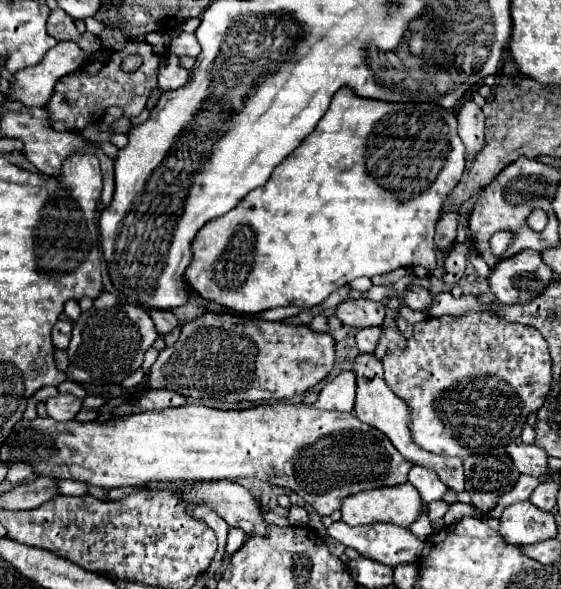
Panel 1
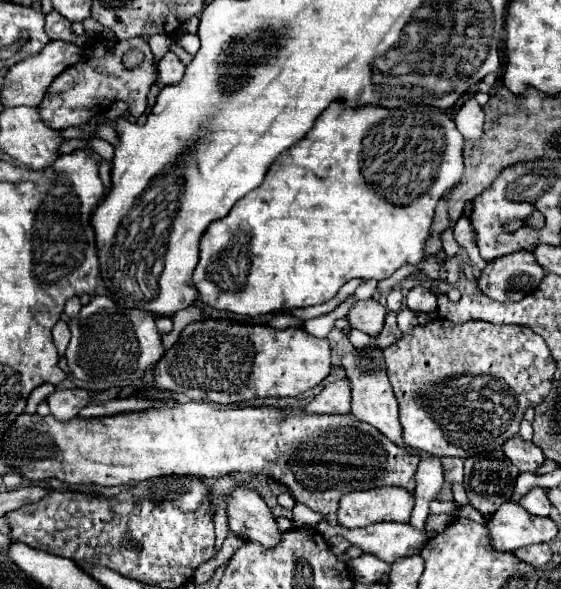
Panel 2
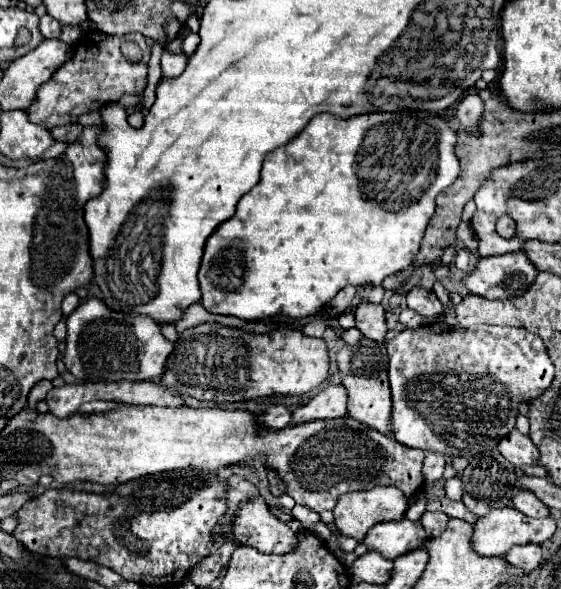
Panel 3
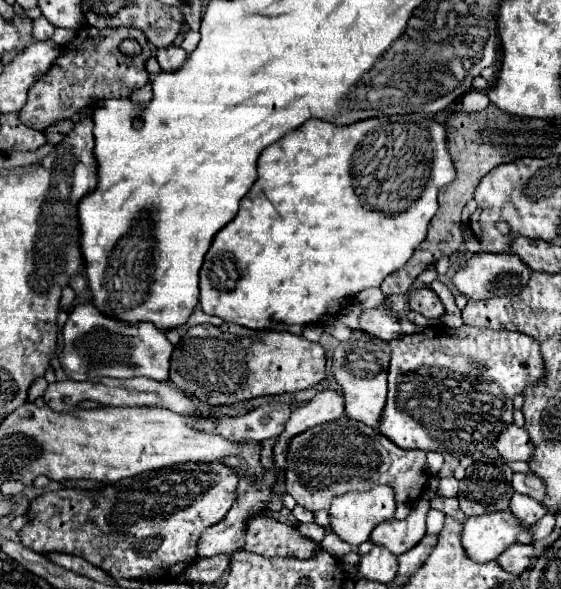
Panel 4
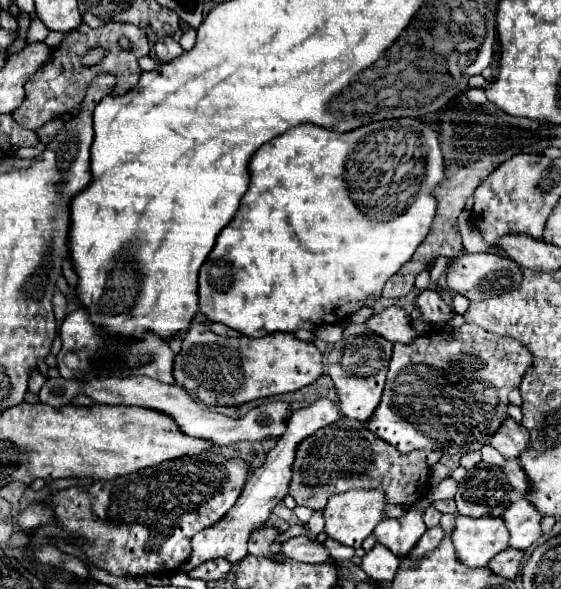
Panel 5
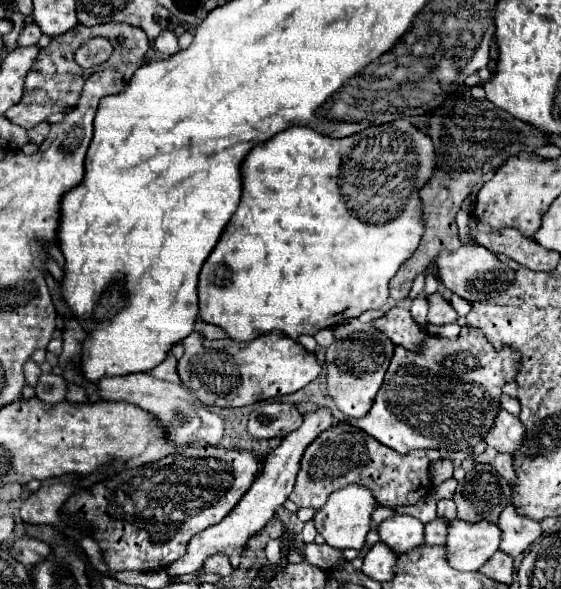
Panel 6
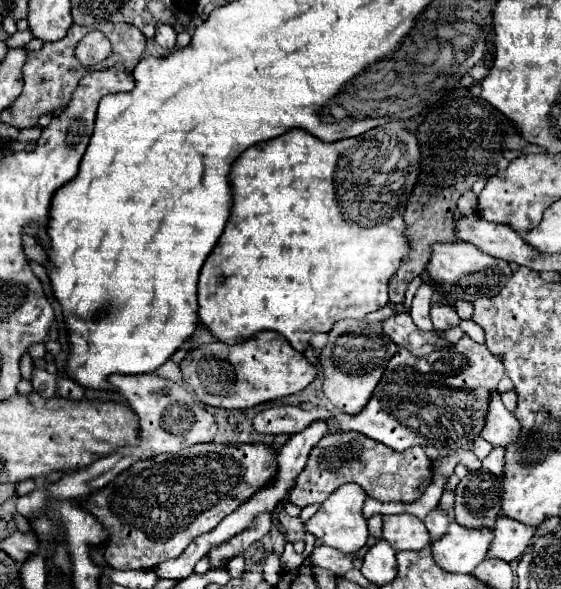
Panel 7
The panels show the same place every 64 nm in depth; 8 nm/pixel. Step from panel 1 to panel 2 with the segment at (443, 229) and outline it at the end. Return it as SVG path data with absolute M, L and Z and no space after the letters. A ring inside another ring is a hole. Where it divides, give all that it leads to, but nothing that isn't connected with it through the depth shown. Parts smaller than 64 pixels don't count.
M448 228L448 230L444 230L444 232L440 234L440 242L442 242L442 248L444 248L444 254L446 254L446 256L454 256L454 254L460 252L460 246L458 246L456 240L454 240L452 228Z

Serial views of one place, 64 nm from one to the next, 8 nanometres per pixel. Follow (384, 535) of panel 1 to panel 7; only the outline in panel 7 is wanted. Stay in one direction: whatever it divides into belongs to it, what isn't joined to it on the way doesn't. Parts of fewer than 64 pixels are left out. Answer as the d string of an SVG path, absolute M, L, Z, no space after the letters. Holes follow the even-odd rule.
M394 514L384 516L382 538L392 544L394 550L422 550L430 544L428 530L424 522L410 514Z

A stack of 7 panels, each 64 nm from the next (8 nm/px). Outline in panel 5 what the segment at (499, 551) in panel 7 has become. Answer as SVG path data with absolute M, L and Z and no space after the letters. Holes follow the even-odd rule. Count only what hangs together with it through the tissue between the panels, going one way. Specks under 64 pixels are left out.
M526 498L514 500L504 512L504 520L512 536L510 538L512 548L526 550L542 536L542 530L540 530L542 516L540 512L536 512L536 508L532 508L532 504L528 504Z

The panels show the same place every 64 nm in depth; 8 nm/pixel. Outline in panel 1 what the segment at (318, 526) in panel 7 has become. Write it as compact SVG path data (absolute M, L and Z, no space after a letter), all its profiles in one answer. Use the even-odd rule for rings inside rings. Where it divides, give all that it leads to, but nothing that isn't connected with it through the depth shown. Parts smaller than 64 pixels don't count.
M408 482L408 484L398 484L398 486L390 486L390 488L380 488L380 490L368 490L368 492L360 492L354 496L348 496L342 502L342 520L350 526L358 526L358 524L374 524L374 522L390 522L396 526L404 526L410 528L410 524L420 516L420 514L428 514L428 506L424 504L420 492Z

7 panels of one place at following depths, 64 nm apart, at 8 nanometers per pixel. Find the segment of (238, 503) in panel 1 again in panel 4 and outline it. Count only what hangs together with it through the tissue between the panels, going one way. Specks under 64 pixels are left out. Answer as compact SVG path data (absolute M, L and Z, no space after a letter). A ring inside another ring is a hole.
M254 516L244 528L244 542L250 552L260 556L296 556L310 558L314 552L312 540L304 538L294 526L282 524L270 516Z

